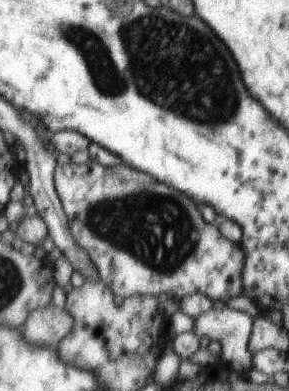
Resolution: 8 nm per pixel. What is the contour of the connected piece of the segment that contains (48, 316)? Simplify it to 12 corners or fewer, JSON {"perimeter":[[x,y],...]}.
{"perimeter":[[50,304],[27,324],[35,344],[59,346],[75,328],[69,310]]}

